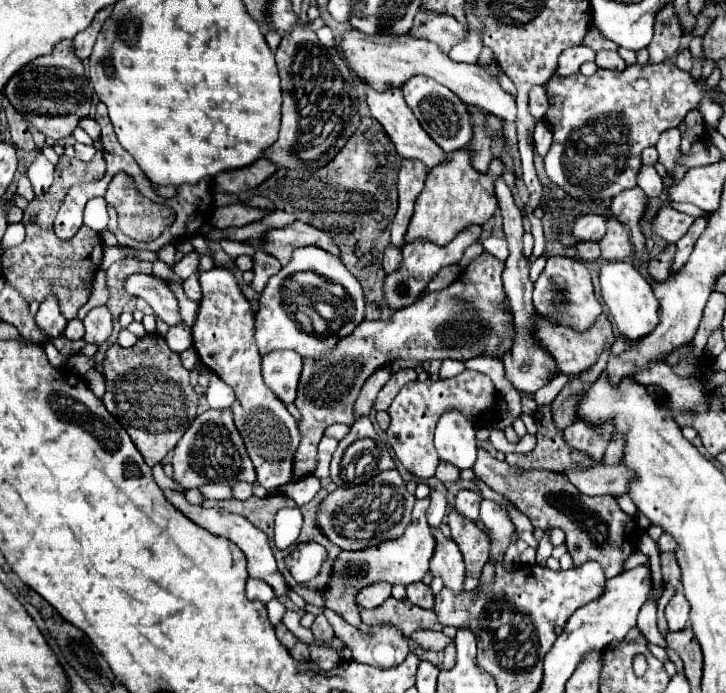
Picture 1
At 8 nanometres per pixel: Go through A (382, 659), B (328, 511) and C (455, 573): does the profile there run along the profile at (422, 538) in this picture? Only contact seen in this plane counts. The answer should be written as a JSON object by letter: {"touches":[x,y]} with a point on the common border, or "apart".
{"A":{"touches":[341,617]},"B":{"touches":[388,539]},"C":{"touches":[434,547]}}

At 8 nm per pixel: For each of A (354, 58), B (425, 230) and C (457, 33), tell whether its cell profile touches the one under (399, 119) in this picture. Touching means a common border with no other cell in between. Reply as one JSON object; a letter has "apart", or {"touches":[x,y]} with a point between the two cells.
{"A":{"touches":[381,92]},"B":{"touches":[440,164]},"C":"apart"}

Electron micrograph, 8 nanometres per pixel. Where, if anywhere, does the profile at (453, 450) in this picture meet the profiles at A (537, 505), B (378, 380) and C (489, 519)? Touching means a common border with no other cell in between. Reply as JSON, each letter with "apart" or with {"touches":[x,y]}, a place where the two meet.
{"A":{"touches":[474,459]},"B":"apart","C":"apart"}

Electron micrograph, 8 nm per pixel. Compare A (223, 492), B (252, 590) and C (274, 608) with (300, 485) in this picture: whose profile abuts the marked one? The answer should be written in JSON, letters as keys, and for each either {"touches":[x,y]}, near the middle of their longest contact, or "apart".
{"A":"apart","B":"apart","C":"apart"}

